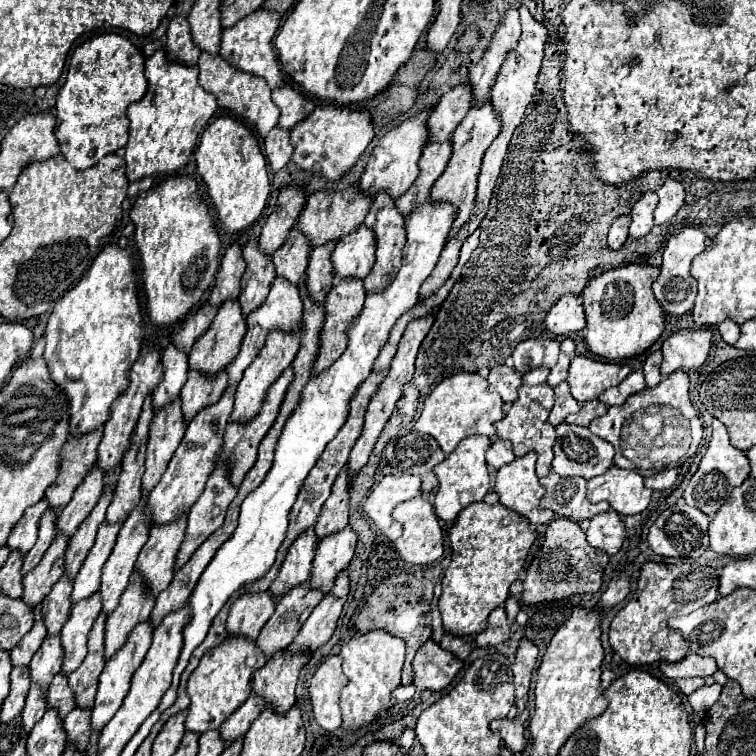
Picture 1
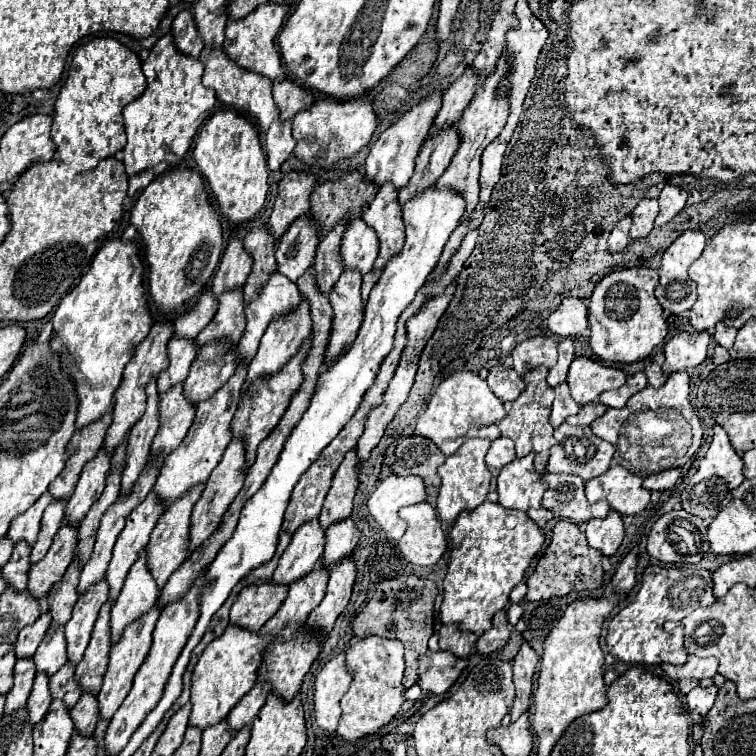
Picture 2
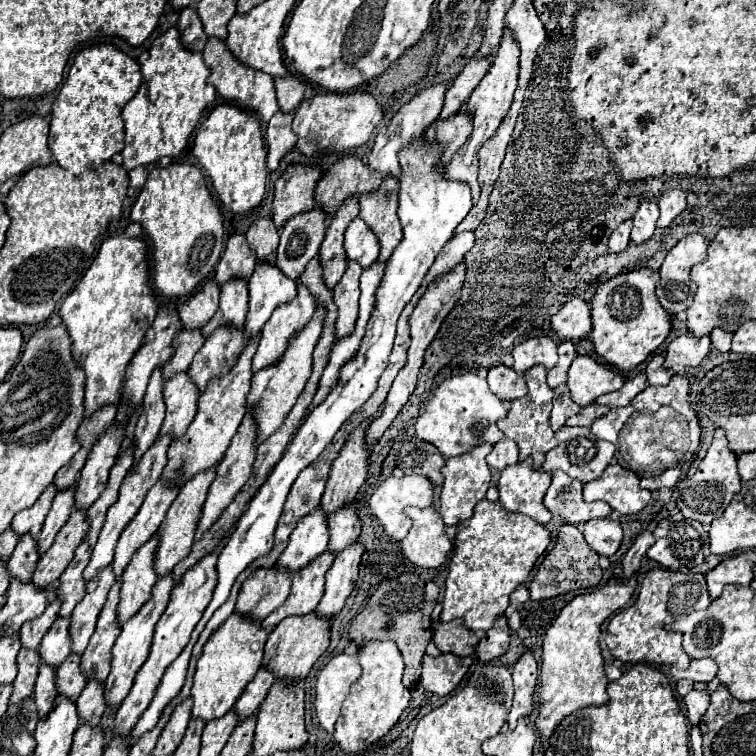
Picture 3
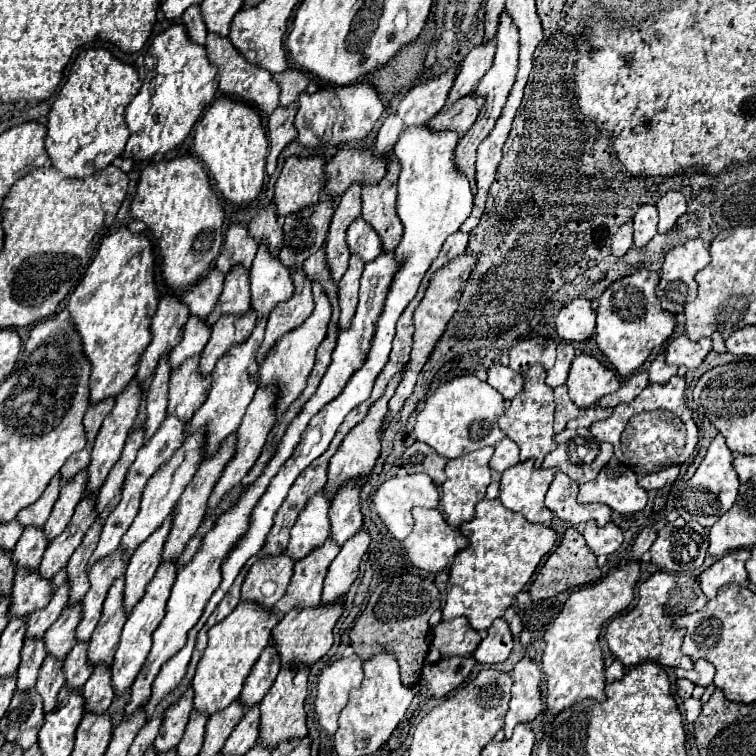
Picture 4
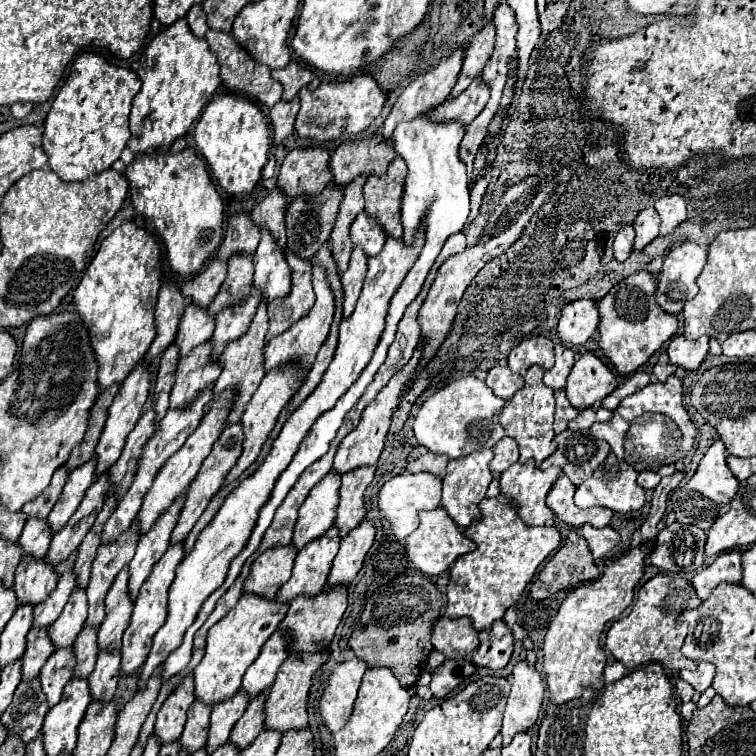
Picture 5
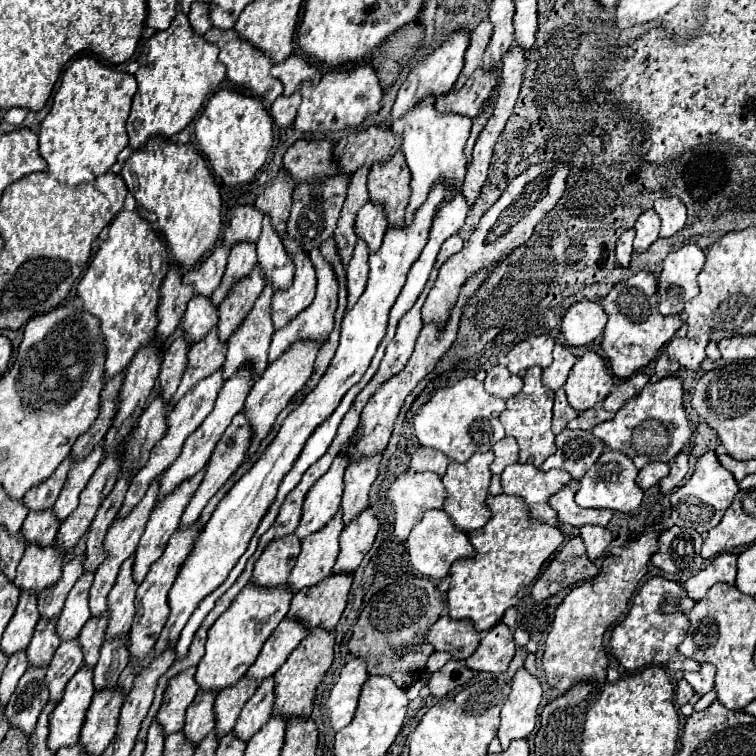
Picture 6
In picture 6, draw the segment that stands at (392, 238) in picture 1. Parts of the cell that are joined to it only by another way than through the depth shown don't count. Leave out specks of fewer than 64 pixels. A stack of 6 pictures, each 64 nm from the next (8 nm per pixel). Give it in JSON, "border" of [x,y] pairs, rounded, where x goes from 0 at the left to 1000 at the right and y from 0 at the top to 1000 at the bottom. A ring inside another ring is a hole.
{"border":[[[526,198],[513,217],[495,217],[487,233],[489,265],[508,270],[508,280],[519,299],[532,296],[542,265],[542,225],[534,204]]]}

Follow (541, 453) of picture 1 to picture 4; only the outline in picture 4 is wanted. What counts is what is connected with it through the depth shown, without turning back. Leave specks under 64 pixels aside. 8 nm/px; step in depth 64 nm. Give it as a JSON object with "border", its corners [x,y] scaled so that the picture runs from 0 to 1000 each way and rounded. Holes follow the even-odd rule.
{"border":[[[706,481],[693,495],[693,513],[690,513],[688,524],[683,524],[675,532],[675,537],[669,540],[669,545],[659,556],[664,571],[688,590],[688,611],[696,611],[696,608],[717,611],[720,603],[735,593],[733,569],[730,569],[730,558],[733,558],[733,516],[728,511],[722,511],[720,500],[722,500],[722,489],[714,487],[714,481]]]}

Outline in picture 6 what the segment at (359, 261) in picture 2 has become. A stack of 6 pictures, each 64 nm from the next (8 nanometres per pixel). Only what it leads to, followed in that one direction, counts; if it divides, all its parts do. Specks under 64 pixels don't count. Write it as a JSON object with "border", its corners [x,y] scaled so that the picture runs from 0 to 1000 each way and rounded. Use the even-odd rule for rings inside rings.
{"border":[[[487,265],[474,278],[471,310],[487,320],[489,333],[497,333],[497,328],[503,328],[511,302],[513,302],[513,291],[511,291],[511,283],[505,278],[505,270],[497,270],[497,267]]]}

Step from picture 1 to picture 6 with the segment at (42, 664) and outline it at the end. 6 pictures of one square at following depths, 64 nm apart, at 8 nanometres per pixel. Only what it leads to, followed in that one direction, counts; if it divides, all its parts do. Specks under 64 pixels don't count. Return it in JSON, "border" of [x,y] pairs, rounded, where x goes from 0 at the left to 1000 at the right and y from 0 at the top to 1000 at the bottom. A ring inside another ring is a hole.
{"border":[[[111,757],[98,778],[93,780],[87,799],[77,815],[77,841],[82,847],[95,847],[103,841],[103,836],[108,833],[108,828],[114,825],[114,820],[119,817],[119,804],[116,804],[116,778],[122,775],[124,767],[124,757]]]}

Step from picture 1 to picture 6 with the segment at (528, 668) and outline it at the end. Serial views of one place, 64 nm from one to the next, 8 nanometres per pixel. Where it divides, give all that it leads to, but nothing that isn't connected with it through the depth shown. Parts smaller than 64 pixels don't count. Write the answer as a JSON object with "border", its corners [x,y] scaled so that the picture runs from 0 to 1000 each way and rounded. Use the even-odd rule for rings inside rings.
{"border":[[[688,884],[677,897],[677,915],[661,942],[661,963],[656,974],[664,992],[672,989],[677,979],[696,976],[706,966],[714,926],[717,907],[712,897]]]}

